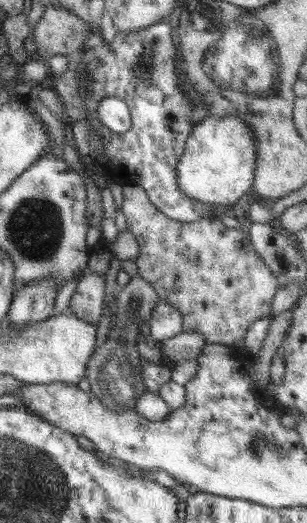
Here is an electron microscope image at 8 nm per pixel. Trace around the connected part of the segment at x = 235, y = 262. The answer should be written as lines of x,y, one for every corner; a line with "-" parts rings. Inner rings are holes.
121,183
127,230
140,245
135,259
138,274
153,286
160,301
166,301
179,310
183,332
199,333
207,344
224,344
227,347
244,341
249,326
257,320
267,319
272,309
276,291
281,287
274,273
265,265
263,258
252,246
248,230
227,228
219,217
180,222
159,211
138,185

